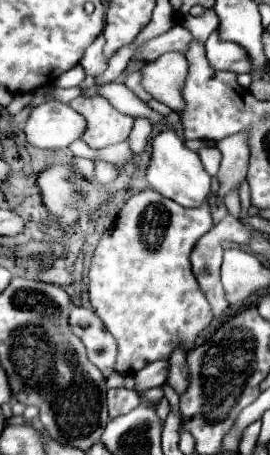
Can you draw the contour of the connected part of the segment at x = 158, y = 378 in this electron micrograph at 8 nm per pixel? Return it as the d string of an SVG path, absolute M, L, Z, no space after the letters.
M154 361L134 373L134 391L140 395L152 387L162 387L166 383L166 361Z

